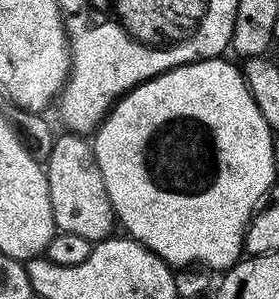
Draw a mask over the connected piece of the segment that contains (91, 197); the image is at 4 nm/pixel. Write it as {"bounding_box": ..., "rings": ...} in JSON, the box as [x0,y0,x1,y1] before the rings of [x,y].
{"bounding_box":[46,131,117,243],"rings":[[[64,131],[53,140],[52,150],[46,162],[50,207],[54,211],[54,223],[61,233],[80,235],[95,243],[113,236],[112,225],[117,224],[110,195],[106,195],[106,183],[102,183],[102,171],[98,171],[98,159],[87,136]]]}

